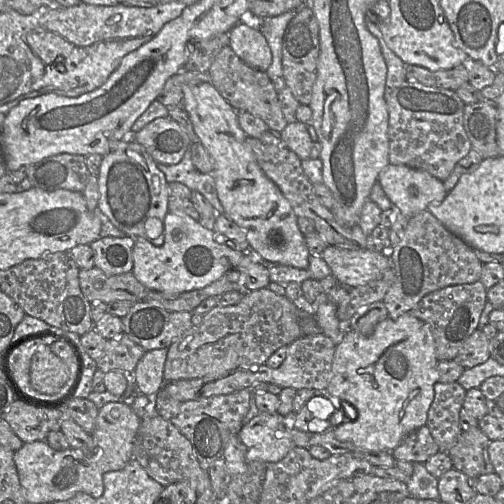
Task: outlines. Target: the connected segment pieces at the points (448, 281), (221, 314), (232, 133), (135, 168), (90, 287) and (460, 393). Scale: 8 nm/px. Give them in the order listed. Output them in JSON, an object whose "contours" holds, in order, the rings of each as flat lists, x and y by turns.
{"contours":[[[427,210,412,216,401,241,388,255,394,270,394,283,383,299,389,317,398,319,408,313,423,297,436,290,480,281,483,264,462,239,452,234]],[[262,288,245,293,238,304,214,307,201,317,193,315,193,325,167,348,165,383,220,376,238,368,265,364,277,349,303,336,299,311,287,297]],[[205,82,184,86,182,107,187,112,196,135,210,155,213,165,212,176,224,214,245,231,249,250,263,260,306,269,310,254,305,236,298,227,298,217,277,185,258,165,248,144,248,136,239,125,238,111,211,83]],[[129,137,118,141,103,156,99,174,98,210,127,236,136,239,148,239,153,245,164,243,164,218,169,212,169,189,165,175,158,169,157,163,145,148]],[[93,267,79,271,80,288,90,303,117,301,136,303,145,299,148,288,142,285,132,272,119,275,107,275]],[[457,381,434,385,434,399,428,410,427,426,439,446,439,451,447,453,460,434,459,414,467,390]]]}

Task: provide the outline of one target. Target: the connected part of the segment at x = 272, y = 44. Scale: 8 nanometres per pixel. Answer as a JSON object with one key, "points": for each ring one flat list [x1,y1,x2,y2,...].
{"points":[[287,11,276,16,265,18,247,12,240,19,241,23,260,30,265,36,272,53,271,64,265,72,273,79,283,75,281,60,282,39,293,16,293,11]]}

